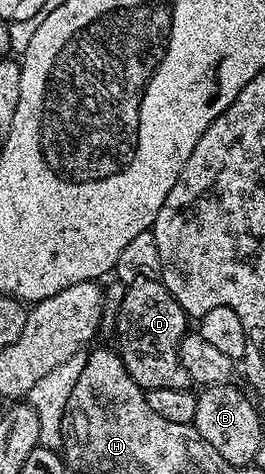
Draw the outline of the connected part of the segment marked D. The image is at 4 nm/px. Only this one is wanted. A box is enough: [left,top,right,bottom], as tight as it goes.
[114,279,193,393]

